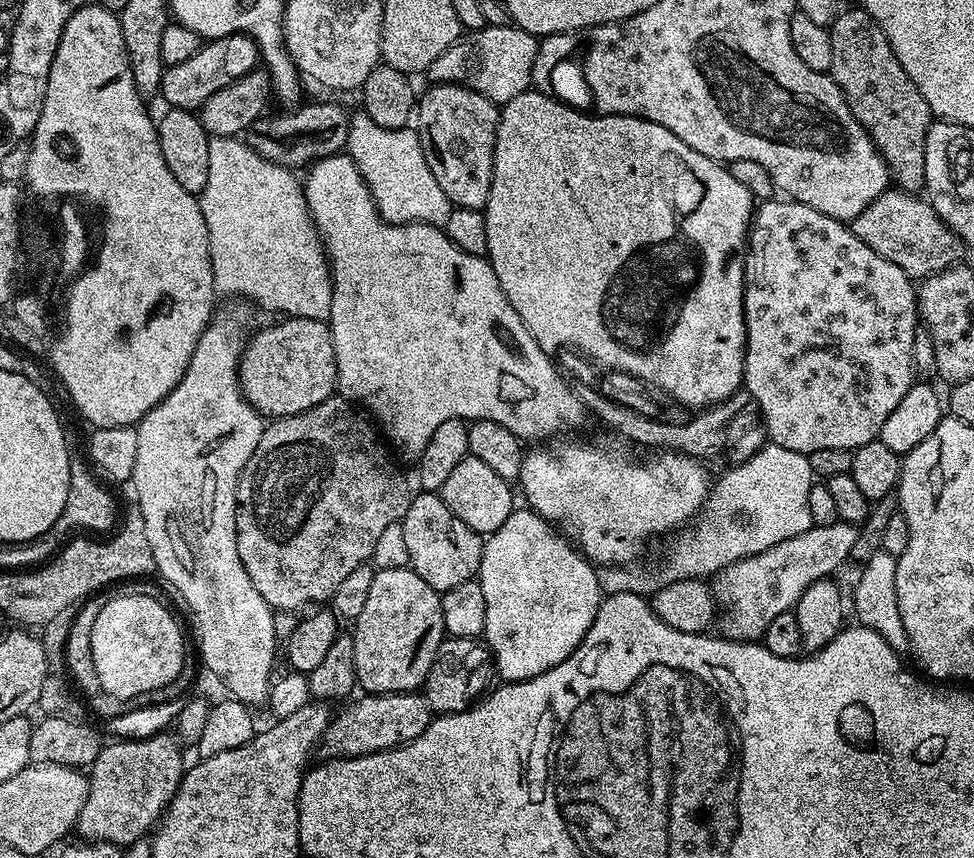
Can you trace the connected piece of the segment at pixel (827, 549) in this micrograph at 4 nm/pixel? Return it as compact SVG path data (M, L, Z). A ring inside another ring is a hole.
M837 522L830 526L814 526L798 538L788 538L786 542L780 542L778 546L772 546L770 550L764 550L762 554L754 554L726 566L722 571L716 573L711 581L712 594L716 598L716 603L722 609L723 616L719 621L721 637L730 640L743 640L745 642L756 642L763 637L766 626L770 626L770 621L778 618L778 614L791 612L795 609L798 598L816 580L827 580L843 566L844 560L850 557L851 550L857 535L857 525Z

